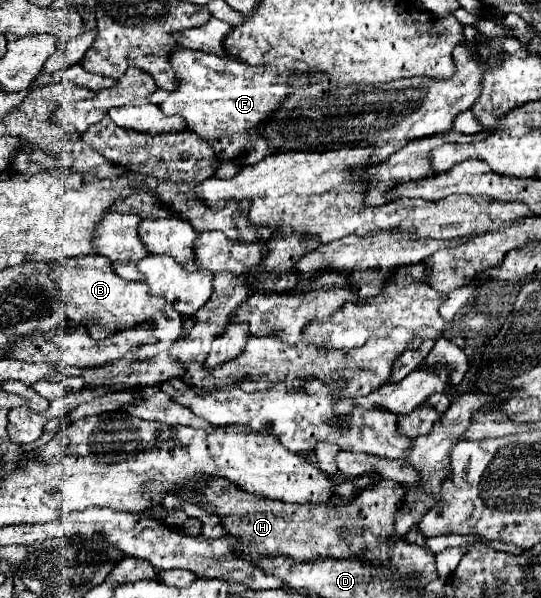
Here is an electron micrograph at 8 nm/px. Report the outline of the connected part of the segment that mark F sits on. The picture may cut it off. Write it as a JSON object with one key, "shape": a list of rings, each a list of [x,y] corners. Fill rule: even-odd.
{"shape":[[[175,47],[169,53],[171,69],[177,77],[175,91],[169,93],[167,101],[159,105],[165,115],[181,115],[187,121],[187,131],[201,139],[217,139],[225,133],[247,131],[253,133],[289,95],[287,71],[275,73],[269,65],[247,65],[221,55],[209,55],[203,51],[193,51],[185,47]]]}

